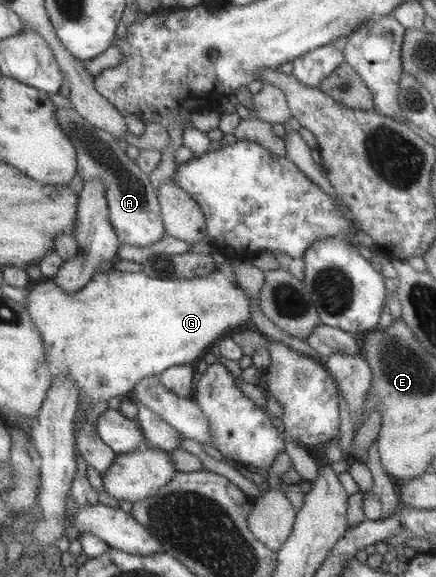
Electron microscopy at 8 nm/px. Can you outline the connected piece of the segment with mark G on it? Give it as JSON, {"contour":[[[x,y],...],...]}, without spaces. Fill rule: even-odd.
{"contour":[[[217,254],[215,257],[216,267],[214,271],[211,271],[206,276],[195,277],[194,279],[162,279],[162,278],[153,278],[149,275],[146,275],[144,272],[128,272],[128,271],[118,271],[112,269],[107,272],[100,272],[99,274],[94,274],[93,278],[84,286],[80,291],[75,291],[72,295],[68,292],[65,292],[60,285],[55,283],[54,279],[39,279],[37,281],[33,281],[30,287],[27,289],[26,295],[26,310],[28,311],[28,316],[32,320],[32,323],[36,326],[36,329],[40,332],[42,336],[42,347],[45,351],[45,358],[47,363],[47,368],[51,373],[52,383],[54,379],[57,377],[61,377],[61,375],[69,375],[74,382],[75,387],[77,387],[79,393],[79,408],[85,409],[85,418],[79,423],[79,426],[75,430],[75,449],[77,449],[77,453],[82,455],[82,457],[86,460],[86,463],[92,465],[94,469],[99,471],[100,473],[104,473],[116,457],[116,452],[102,441],[102,438],[99,436],[97,432],[97,428],[92,426],[90,420],[88,420],[87,415],[92,413],[92,409],[96,403],[100,403],[100,401],[108,401],[112,399],[112,397],[121,397],[126,395],[126,393],[130,393],[130,391],[134,391],[136,384],[146,377],[150,377],[151,375],[157,376],[160,375],[163,371],[166,371],[169,367],[184,365],[184,364],[196,364],[201,359],[201,353],[210,345],[210,343],[214,343],[216,339],[222,339],[222,337],[228,335],[232,330],[236,330],[238,328],[249,327],[246,325],[248,320],[251,320],[250,314],[250,306],[252,305],[251,301],[249,301],[249,296],[246,295],[246,292],[238,287],[238,284],[235,280],[235,271],[233,271],[233,262],[231,257],[221,256]]]}

